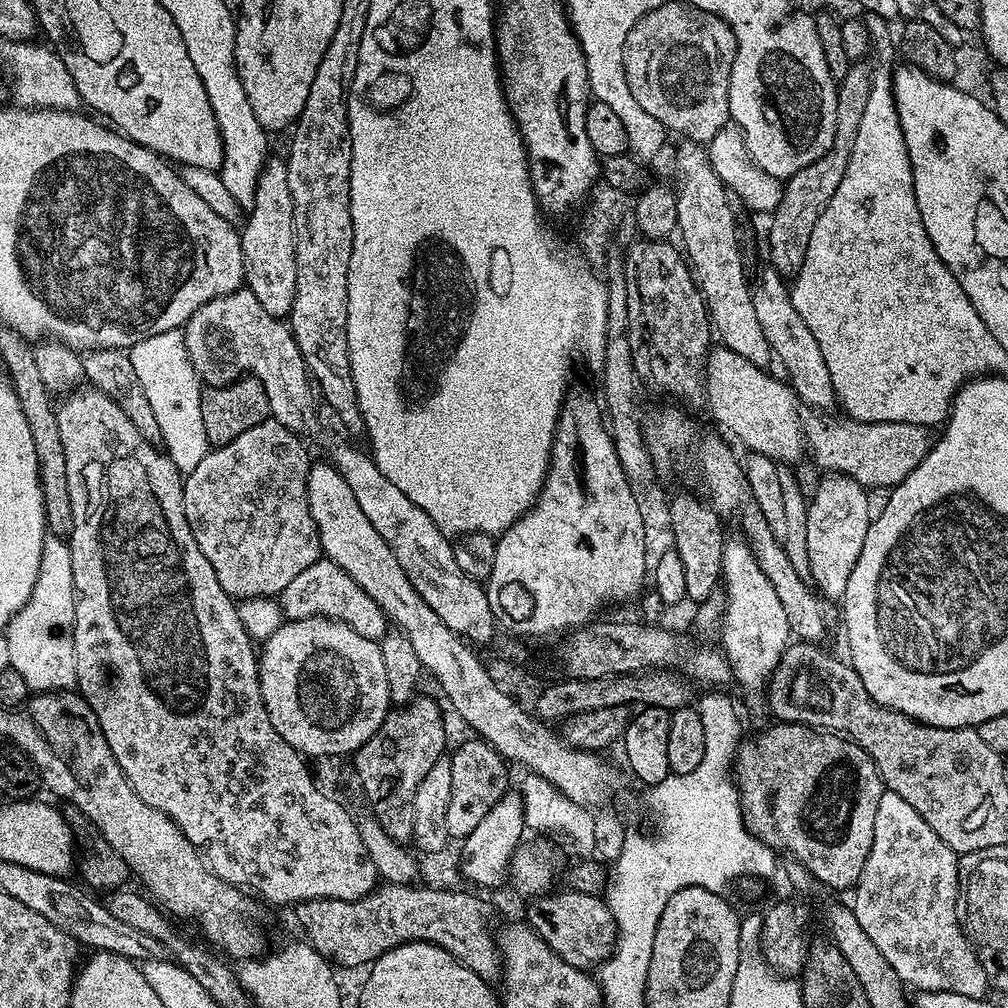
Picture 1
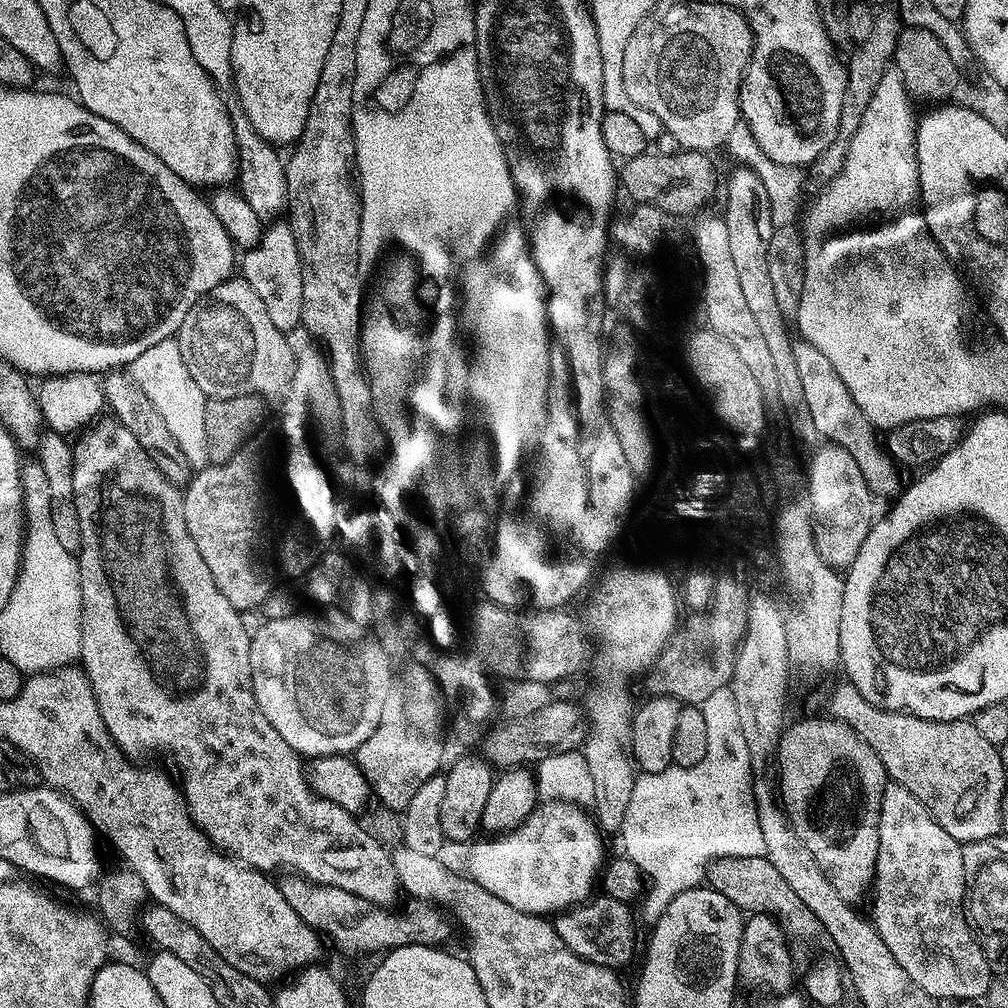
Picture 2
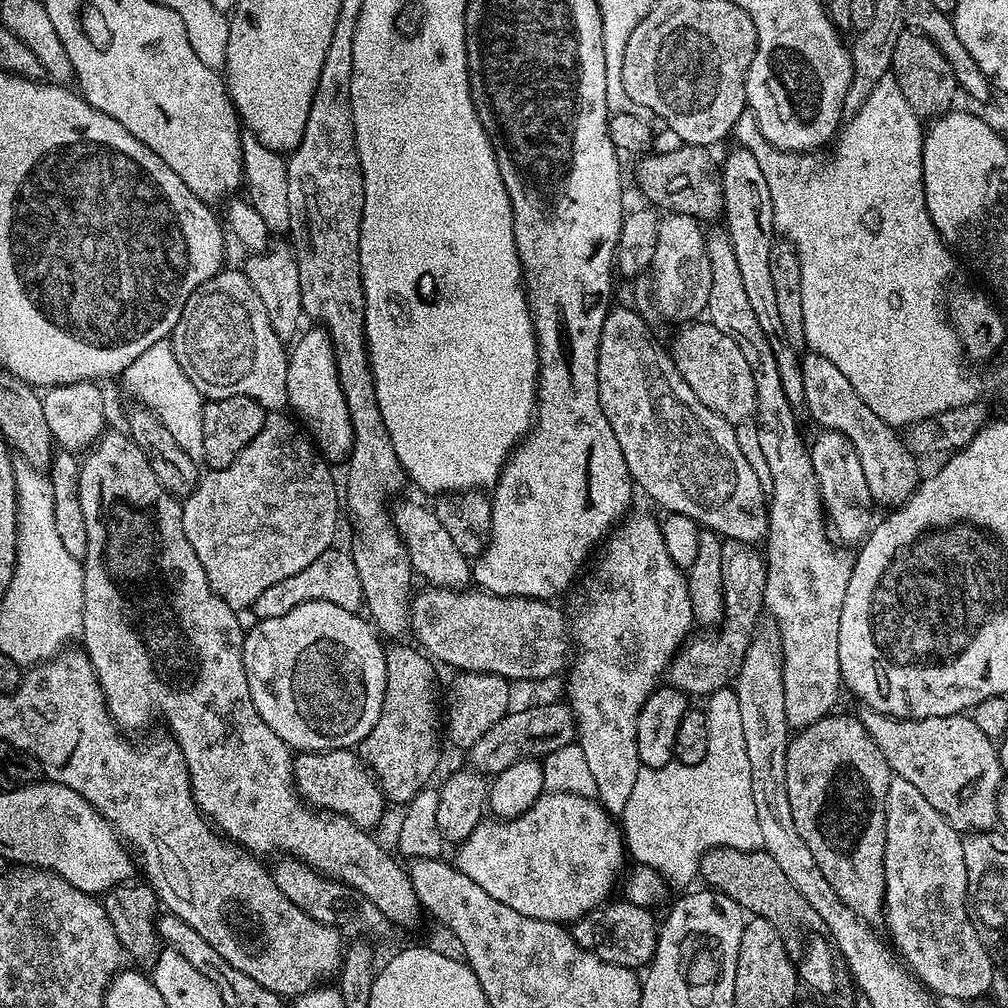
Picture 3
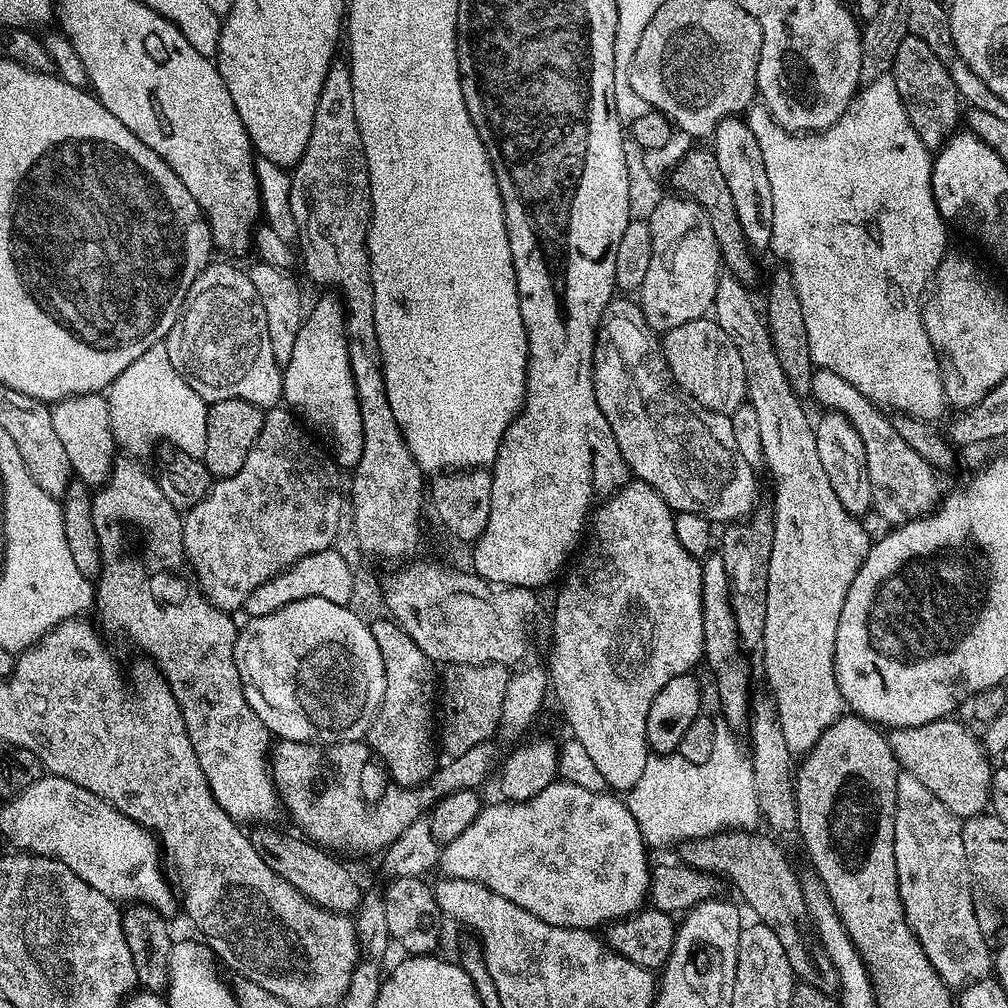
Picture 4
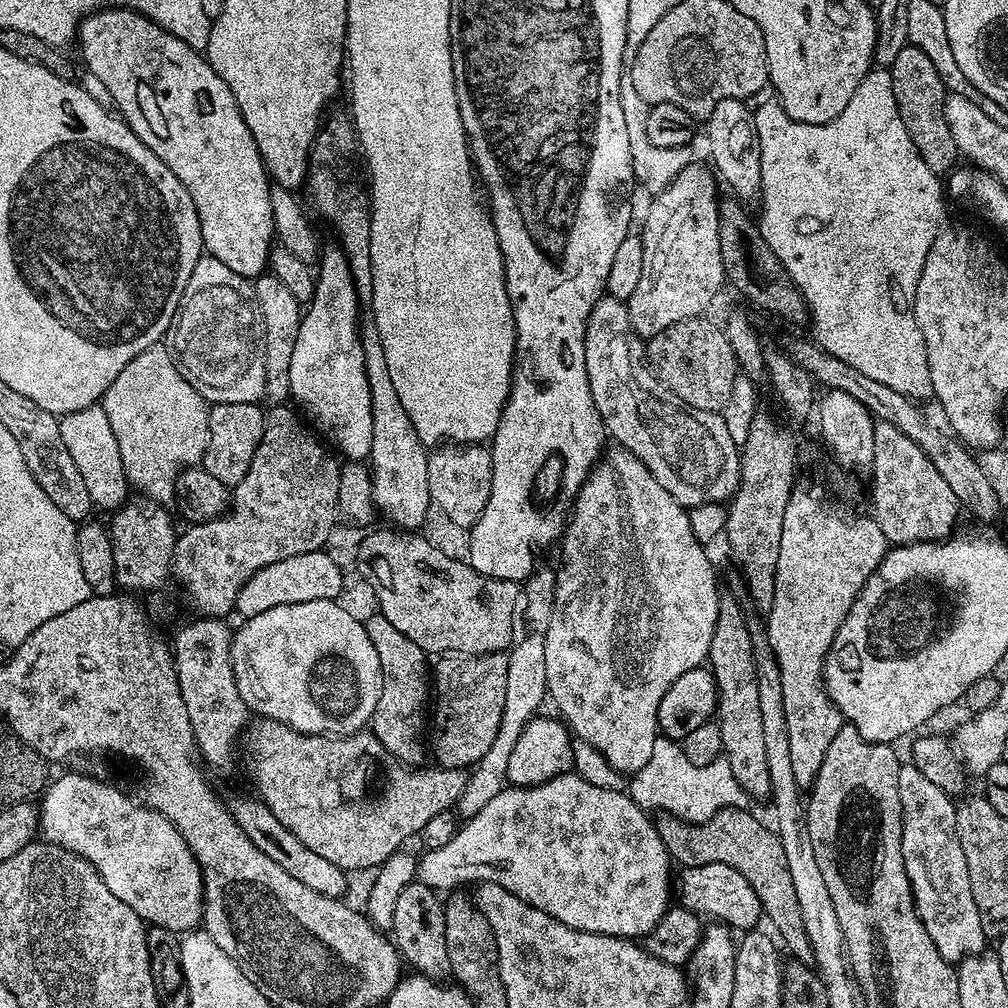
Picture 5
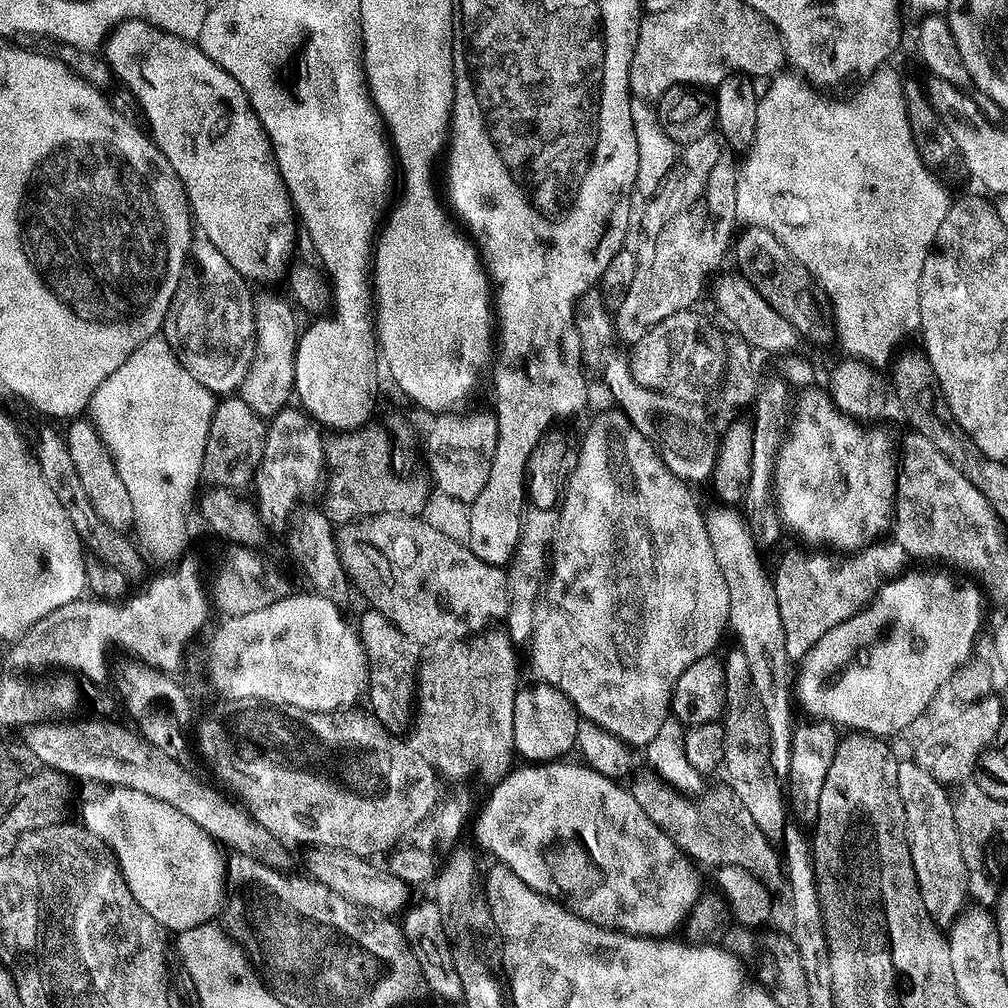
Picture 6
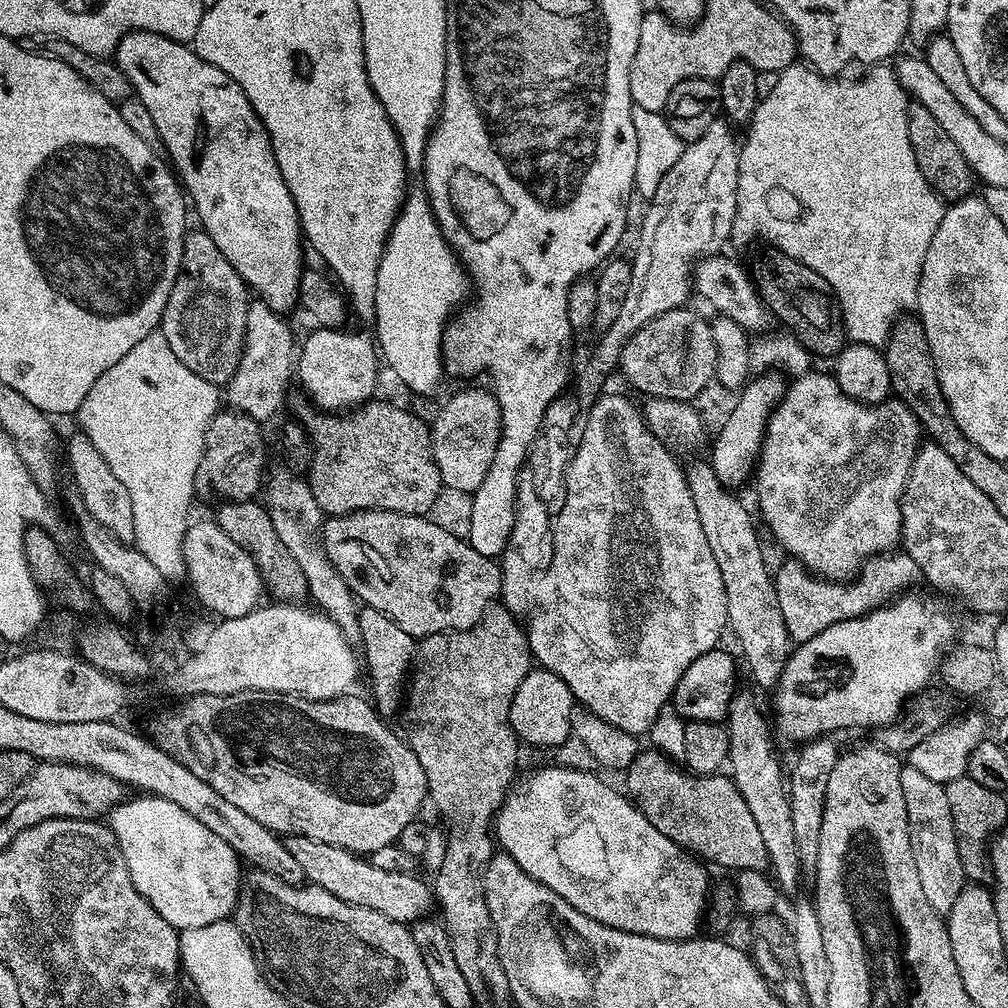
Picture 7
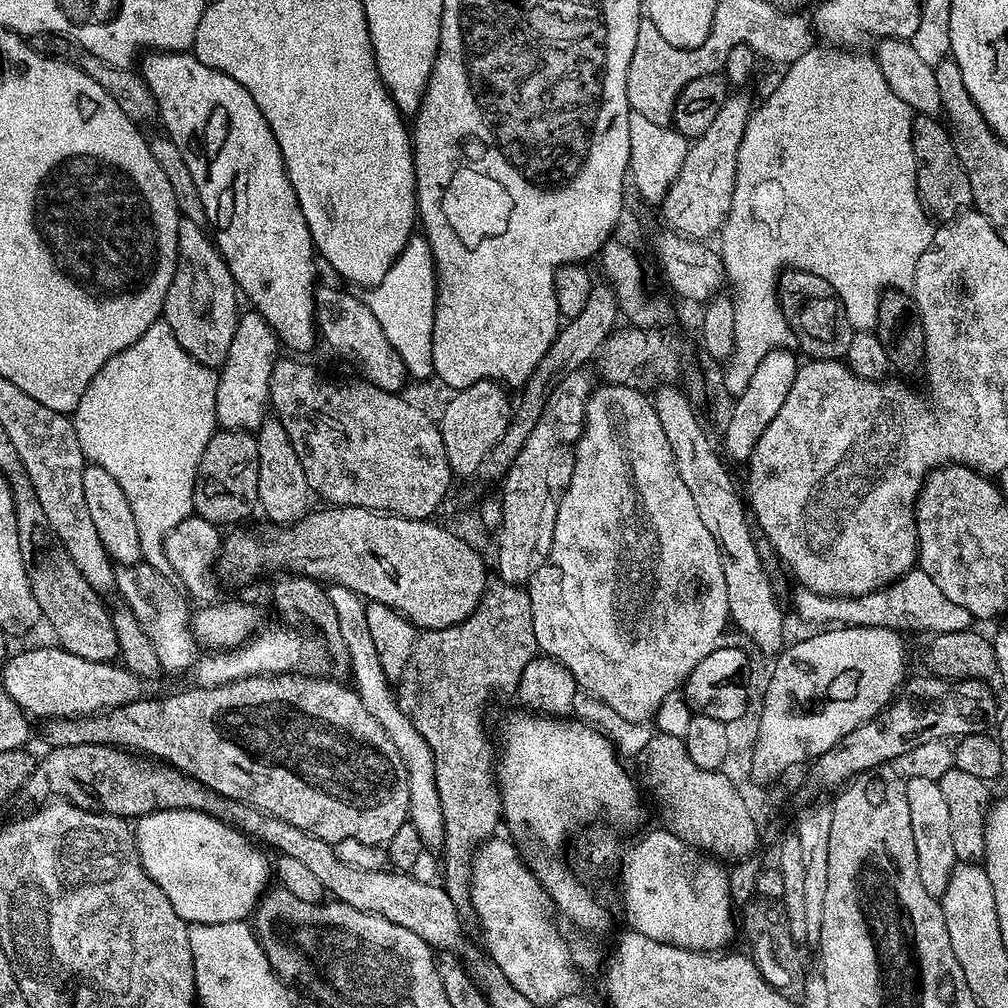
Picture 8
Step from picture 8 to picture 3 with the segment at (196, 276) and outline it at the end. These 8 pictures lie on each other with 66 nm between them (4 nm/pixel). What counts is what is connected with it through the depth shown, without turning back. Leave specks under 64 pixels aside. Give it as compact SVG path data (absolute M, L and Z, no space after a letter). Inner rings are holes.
M228 271L214 274L190 294L170 337L174 358L205 401L245 396L257 400L265 410L283 409L288 395L289 349L274 334L266 306L243 271Z

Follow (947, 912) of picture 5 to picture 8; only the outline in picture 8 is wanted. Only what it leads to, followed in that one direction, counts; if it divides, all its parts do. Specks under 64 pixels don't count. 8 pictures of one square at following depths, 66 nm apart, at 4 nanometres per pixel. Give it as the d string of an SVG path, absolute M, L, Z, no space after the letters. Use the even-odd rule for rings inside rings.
M910 778L904 785L906 802L910 805L910 826L914 830L914 850L918 850L918 874L926 894L941 897L950 882L950 874L956 869L954 841L950 838L950 813L939 783L930 778Z

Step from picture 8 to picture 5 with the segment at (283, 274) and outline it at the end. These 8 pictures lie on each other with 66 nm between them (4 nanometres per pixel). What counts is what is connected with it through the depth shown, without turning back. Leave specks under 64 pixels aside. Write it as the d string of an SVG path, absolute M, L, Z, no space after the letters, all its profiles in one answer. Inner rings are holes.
M102 8L99 12L93 12L91 16L84 17L78 24L78 45L80 52L84 55L83 67L89 72L93 72L95 77L103 81L103 85L110 90L116 103L115 111L119 113L123 120L128 123L130 130L178 174L178 182L186 186L190 198L194 198L194 210L198 210L198 218L202 226L202 238L204 239L204 251L209 256L218 258L218 262L223 262L225 266L230 266L234 274L242 274L249 278L255 278L269 267L272 249L274 247L274 237L276 227L274 226L274 214L272 213L272 188L270 187L270 177L268 170L264 166L264 160L260 157L258 146L254 142L254 134L250 134L250 126L246 126L246 118L242 118L242 110L238 110L238 102L234 102L234 94L230 94L230 86L222 82L222 78L208 64L207 59L197 49L186 46L182 38L174 38L156 21L149 16L144 16L141 12L133 12L131 8Z

